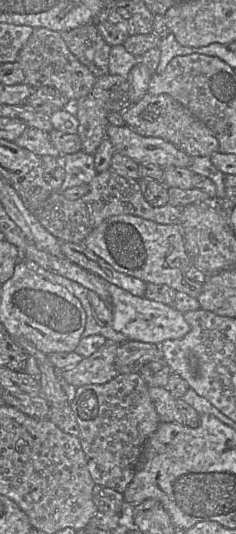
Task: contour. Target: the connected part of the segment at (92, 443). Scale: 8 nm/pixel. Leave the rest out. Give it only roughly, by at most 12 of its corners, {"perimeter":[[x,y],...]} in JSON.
{"perimeter":[[138,373],[76,389],[95,484],[123,494],[161,423]]}

